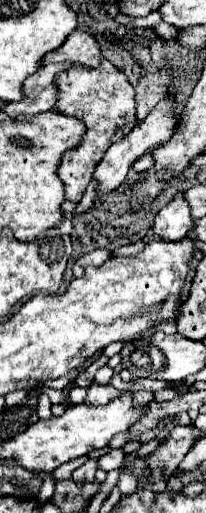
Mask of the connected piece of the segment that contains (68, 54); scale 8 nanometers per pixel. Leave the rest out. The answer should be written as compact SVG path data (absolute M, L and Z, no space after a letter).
M74 30L70 34L70 38L66 38L66 42L58 50L52 50L50 54L46 54L46 58L42 62L44 64L76 62L86 68L94 68L100 64L100 60L102 60L102 50L100 50L100 44L96 42L96 38L88 32Z

